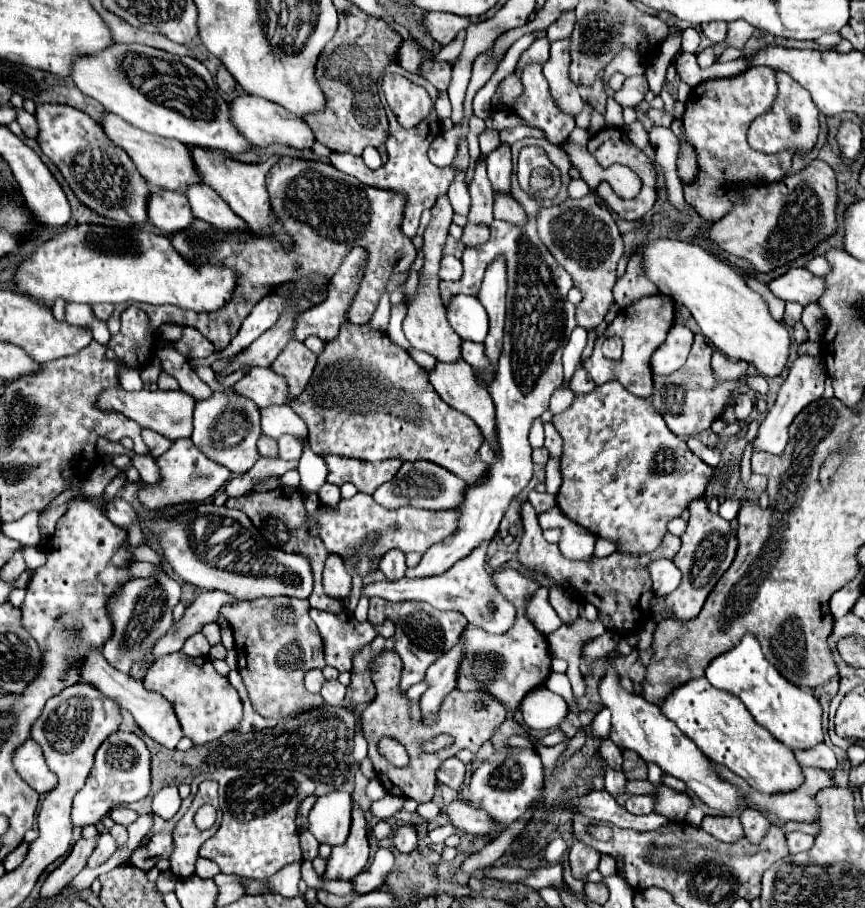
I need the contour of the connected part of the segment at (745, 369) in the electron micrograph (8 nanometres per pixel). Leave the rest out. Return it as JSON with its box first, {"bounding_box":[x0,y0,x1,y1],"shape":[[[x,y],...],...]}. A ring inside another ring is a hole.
{"bounding_box":[711,352,760,380],"shape":[[[713,352],[713,362],[711,362],[715,376],[719,380],[733,380],[741,376],[758,376],[760,373],[752,364],[745,364],[743,360],[729,360],[723,352]]]}

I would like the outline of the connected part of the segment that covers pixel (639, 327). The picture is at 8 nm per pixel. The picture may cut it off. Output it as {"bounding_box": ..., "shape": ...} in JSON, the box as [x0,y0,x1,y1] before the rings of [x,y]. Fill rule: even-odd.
{"bounding_box":[583,294,675,398],"shape":[[[653,294],[653,296],[637,300],[629,308],[621,310],[617,314],[617,318],[607,326],[605,334],[595,340],[595,350],[593,350],[591,358],[585,360],[583,368],[597,384],[607,382],[607,380],[619,380],[631,394],[635,394],[639,398],[651,398],[653,374],[651,374],[649,360],[651,360],[651,354],[655,352],[655,348],[665,340],[669,328],[673,326],[673,318],[675,318],[675,304],[673,304],[673,300],[669,300],[669,296]],[[611,336],[619,336],[623,340],[623,358],[619,362],[611,362],[601,354],[603,340],[607,340]]]}

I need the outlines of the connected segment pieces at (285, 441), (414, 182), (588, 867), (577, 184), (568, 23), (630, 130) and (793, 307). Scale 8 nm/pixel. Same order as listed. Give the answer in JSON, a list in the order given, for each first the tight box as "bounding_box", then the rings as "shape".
[{"bounding_box":[279,436,305,460],"shape":[[[281,436],[279,440],[279,456],[281,460],[299,460],[305,448],[305,440],[297,436]]]},{"bounding_box":[329,112,457,238],"shape":[[[387,112],[389,116],[389,138],[387,138],[387,154],[389,160],[385,166],[377,168],[377,170],[369,170],[361,158],[351,156],[351,154],[333,154],[329,156],[329,162],[339,168],[341,172],[355,176],[357,180],[361,180],[367,186],[373,188],[381,188],[381,190],[393,190],[393,192],[401,192],[405,196],[405,216],[403,216],[403,224],[401,230],[405,236],[413,238],[417,234],[417,226],[419,226],[419,218],[421,212],[425,208],[431,208],[437,200],[437,196],[445,194],[449,184],[453,182],[453,176],[457,176],[457,170],[453,166],[445,166],[439,168],[435,164],[431,164],[429,156],[427,156],[427,148],[433,142],[433,138],[439,134],[439,118],[435,112],[431,112],[417,128],[405,130],[401,128],[401,124],[397,124],[397,118],[393,116],[393,112]]]},{"bounding_box":[569,838,599,882],"shape":[[[573,838],[569,848],[569,864],[571,864],[573,876],[581,882],[587,882],[587,874],[595,870],[599,864],[599,852]]]},{"bounding_box":[568,178,591,199],"shape":[[[581,178],[573,179],[568,186],[569,197],[579,199],[591,192],[589,186]]]},{"bounding_box":[547,10,575,42],"shape":[[[573,10],[561,14],[561,16],[559,16],[559,18],[557,18],[549,28],[547,28],[547,38],[549,38],[549,42],[563,40],[563,38],[571,36],[571,32],[573,32],[573,24],[575,24]]]},{"bounding_box":[623,122,649,150],"shape":[[[633,122],[633,124],[629,124],[629,126],[625,126],[623,128],[625,132],[627,132],[627,136],[629,136],[629,140],[637,146],[637,148],[641,148],[641,150],[645,150],[645,146],[649,146],[649,138],[647,138],[647,130],[641,126],[641,122]]]},{"bounding_box":[783,302,803,328],"shape":[[[787,302],[785,304],[785,316],[783,316],[783,322],[793,328],[797,322],[801,322],[801,312],[803,312],[803,306],[797,304],[797,302]]]}]

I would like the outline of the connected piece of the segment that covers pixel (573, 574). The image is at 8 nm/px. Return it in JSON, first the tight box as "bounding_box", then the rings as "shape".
{"bounding_box":[519,502,681,636],"shape":[[[525,502],[523,510],[523,538],[519,546],[519,560],[531,568],[531,570],[543,570],[547,576],[555,578],[557,584],[567,590],[571,596],[575,596],[579,602],[591,602],[597,606],[599,616],[603,618],[605,626],[621,636],[627,636],[631,632],[641,630],[641,624],[645,622],[645,616],[651,608],[653,588],[651,588],[651,574],[647,566],[661,558],[673,558],[681,548],[681,538],[673,534],[665,534],[661,546],[645,556],[633,558],[627,554],[611,554],[605,558],[593,558],[593,560],[569,560],[561,556],[561,550],[557,544],[551,544],[543,538],[543,530],[537,522],[535,508]]]}

